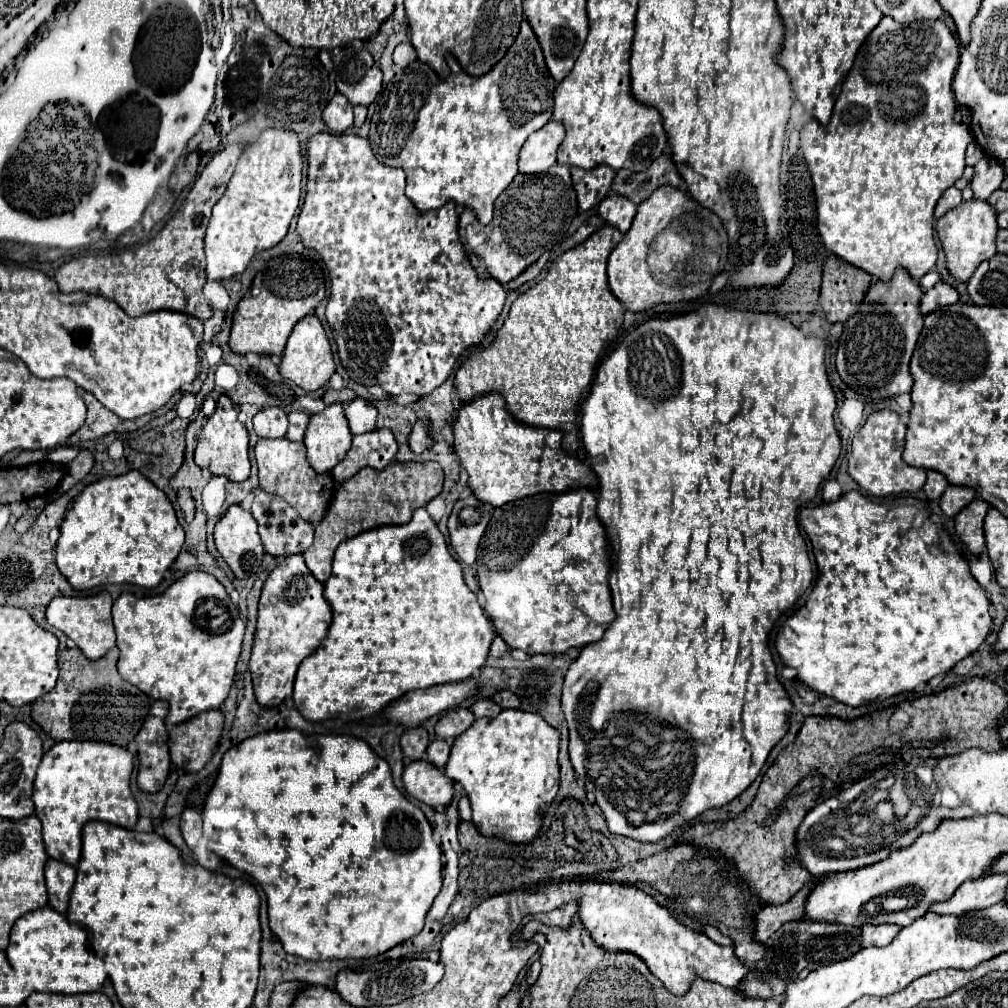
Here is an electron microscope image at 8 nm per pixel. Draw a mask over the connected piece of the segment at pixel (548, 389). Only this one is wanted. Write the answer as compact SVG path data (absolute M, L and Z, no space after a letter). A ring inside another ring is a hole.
M601 225L587 241L565 251L557 261L551 263L545 279L533 283L527 291L523 291L511 305L511 311L497 331L497 337L491 345L481 347L471 353L459 367L455 375L455 385L459 389L461 401L469 401L487 391L503 393L507 401L507 409L515 419L527 423L531 427L547 427L563 433L563 449L567 453L575 453L579 447L579 403L587 393L593 375L595 363L599 363L605 353L611 335L617 339L625 307L611 293L607 283L607 257L621 241L623 233L611 225Z

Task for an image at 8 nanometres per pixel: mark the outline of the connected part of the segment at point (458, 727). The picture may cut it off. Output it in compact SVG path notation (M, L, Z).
M455 707L455 709L447 711L447 713L437 721L435 733L437 733L437 737L443 737L443 739L455 739L455 737L461 735L473 721L475 721L475 715L471 713L471 709Z

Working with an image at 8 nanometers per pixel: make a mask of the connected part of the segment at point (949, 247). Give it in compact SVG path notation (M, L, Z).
M969 199L961 201L955 209L947 211L935 225L937 235L943 243L945 255L947 255L947 267L949 273L955 275L959 281L967 281L975 269L985 261L991 259L997 249L995 249L995 235L997 235L997 211L993 205L989 205L983 199Z

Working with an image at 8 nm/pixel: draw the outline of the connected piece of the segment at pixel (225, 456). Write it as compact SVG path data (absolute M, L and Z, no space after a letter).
M221 395L217 399L215 413L207 419L203 425L197 447L195 447L195 463L201 469L209 469L213 475L223 475L229 481L245 481L249 477L249 439L247 439L247 427L237 419L237 409L231 403L227 395Z

